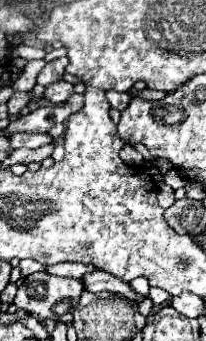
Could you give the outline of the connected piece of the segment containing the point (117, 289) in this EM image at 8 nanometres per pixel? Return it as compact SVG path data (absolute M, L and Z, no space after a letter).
M95 270L95 272L89 272L83 276L83 282L85 282L85 288L89 292L111 292L111 294L121 294L123 298L129 298L129 300L135 300L135 302L141 302L145 300L145 296L137 294L129 282L123 282L119 278L115 278L113 274L107 274L103 270Z

